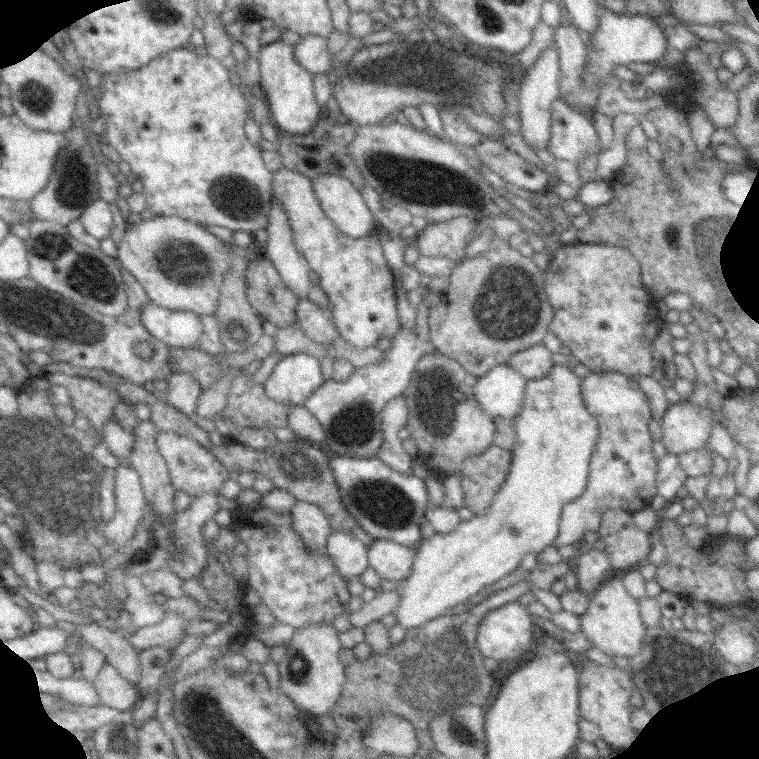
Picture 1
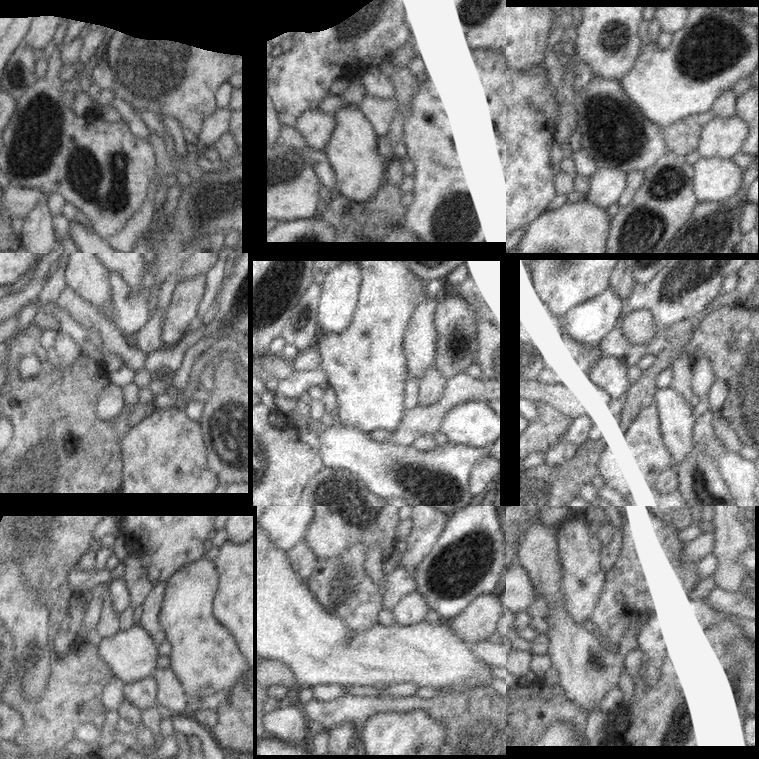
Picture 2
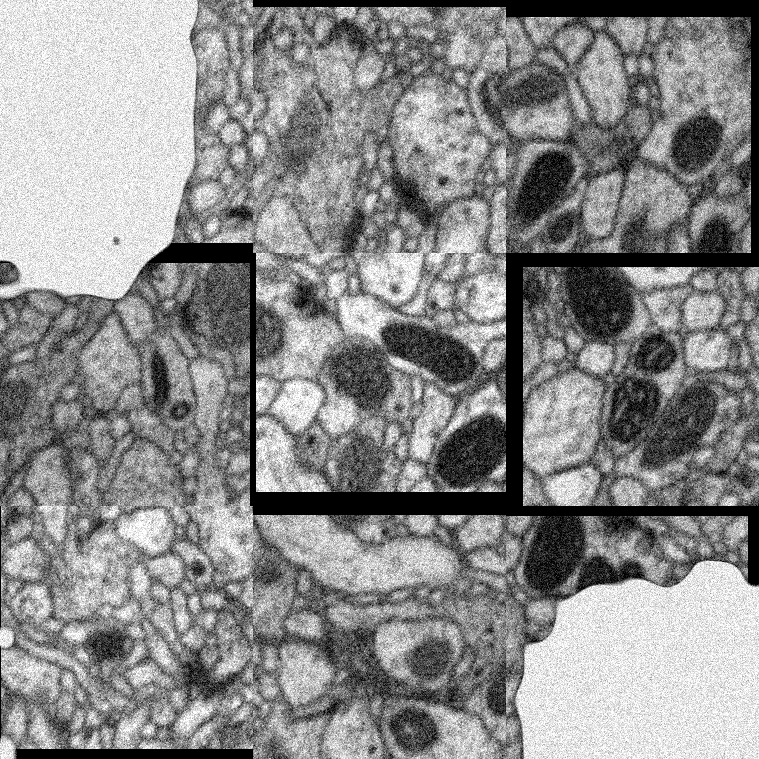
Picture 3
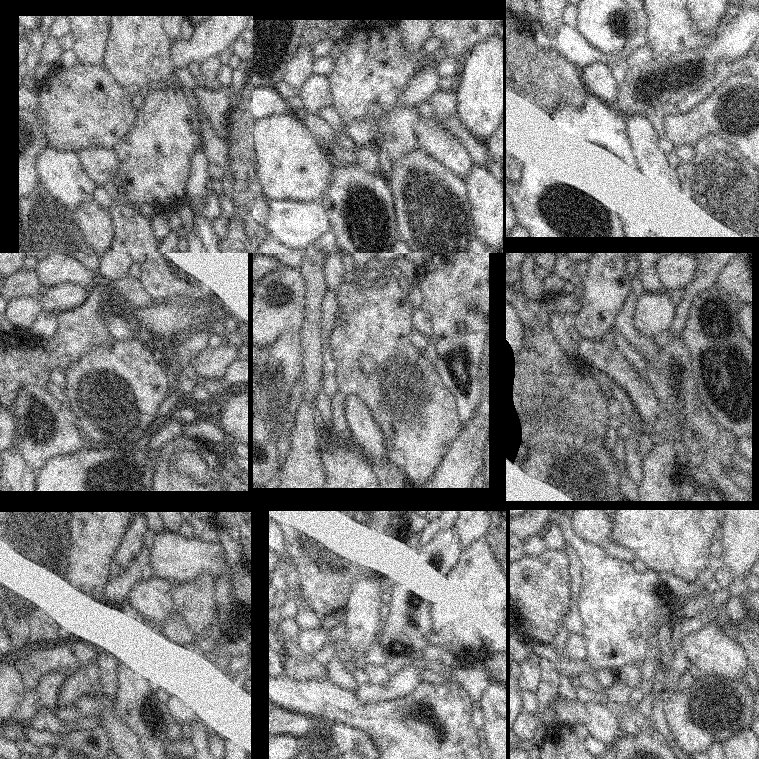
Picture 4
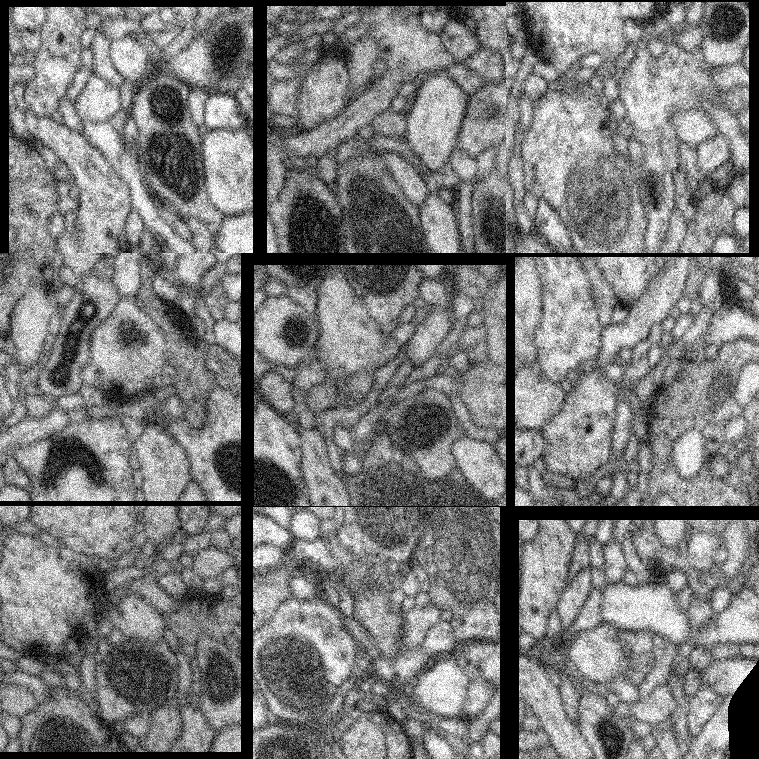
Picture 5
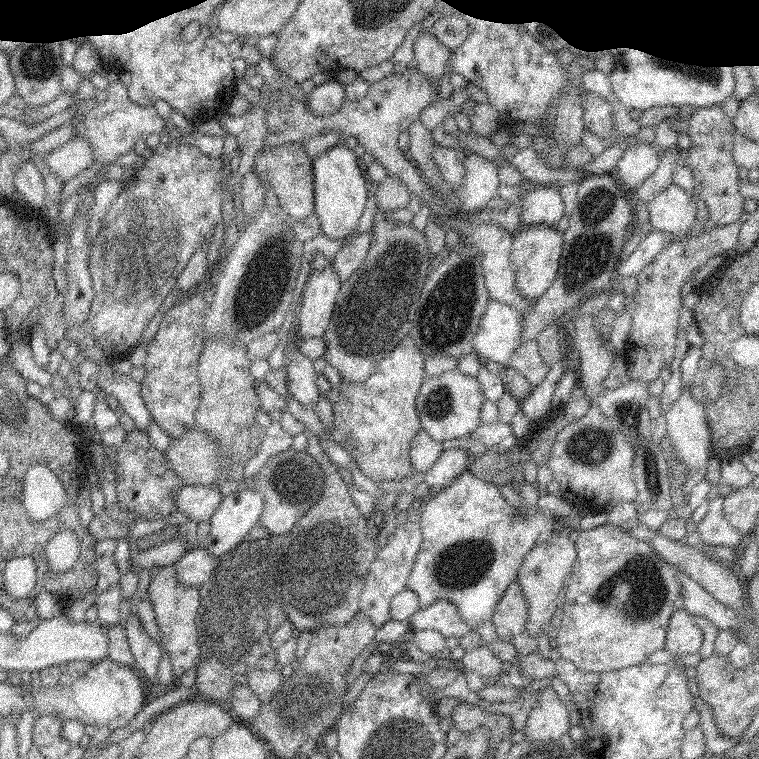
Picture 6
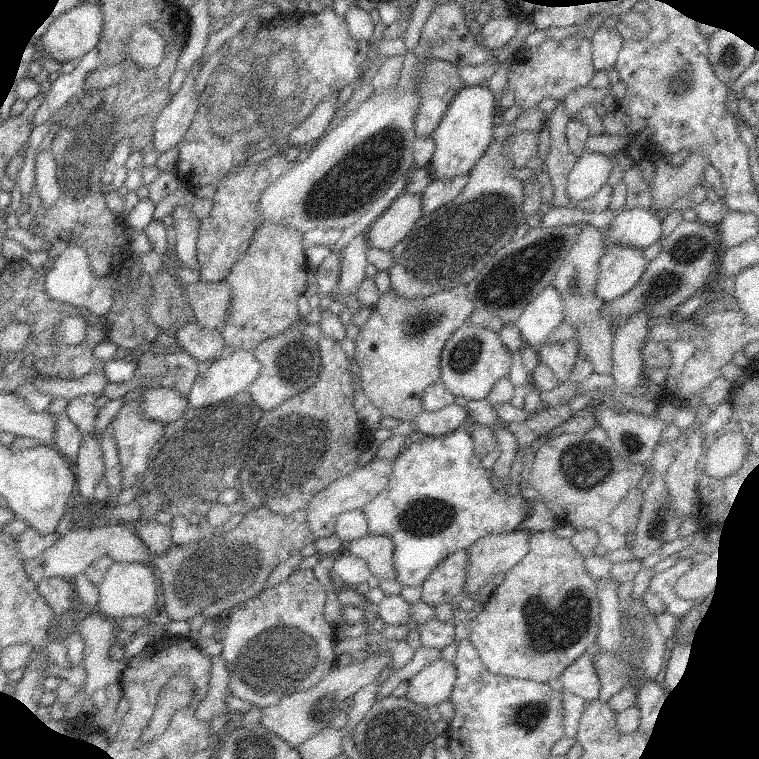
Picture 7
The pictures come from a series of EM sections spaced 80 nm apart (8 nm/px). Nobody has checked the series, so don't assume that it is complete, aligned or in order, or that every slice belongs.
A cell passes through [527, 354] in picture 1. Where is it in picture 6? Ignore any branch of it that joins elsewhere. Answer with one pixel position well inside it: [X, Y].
[199, 502]

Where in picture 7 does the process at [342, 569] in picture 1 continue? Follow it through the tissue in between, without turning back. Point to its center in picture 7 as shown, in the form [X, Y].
[441, 585]

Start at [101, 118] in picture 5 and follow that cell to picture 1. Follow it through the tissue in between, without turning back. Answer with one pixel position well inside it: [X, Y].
[9, 262]

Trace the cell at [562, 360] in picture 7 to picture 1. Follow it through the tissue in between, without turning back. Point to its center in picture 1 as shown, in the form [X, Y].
[185, 391]

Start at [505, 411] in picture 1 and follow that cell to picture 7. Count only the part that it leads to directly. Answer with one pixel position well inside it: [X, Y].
[226, 378]

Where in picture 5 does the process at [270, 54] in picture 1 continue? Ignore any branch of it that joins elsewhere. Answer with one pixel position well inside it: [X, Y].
[434, 126]

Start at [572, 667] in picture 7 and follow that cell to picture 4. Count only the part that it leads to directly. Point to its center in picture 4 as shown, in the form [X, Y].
[591, 523]

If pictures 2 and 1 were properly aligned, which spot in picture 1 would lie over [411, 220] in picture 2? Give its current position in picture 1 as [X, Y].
[273, 176]

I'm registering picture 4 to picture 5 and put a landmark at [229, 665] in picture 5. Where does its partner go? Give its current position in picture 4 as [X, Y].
[48, 404]

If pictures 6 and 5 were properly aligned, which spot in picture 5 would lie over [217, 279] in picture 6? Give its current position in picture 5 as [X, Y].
[519, 219]

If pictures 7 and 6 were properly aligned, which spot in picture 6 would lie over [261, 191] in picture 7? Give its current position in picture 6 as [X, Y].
[184, 337]

